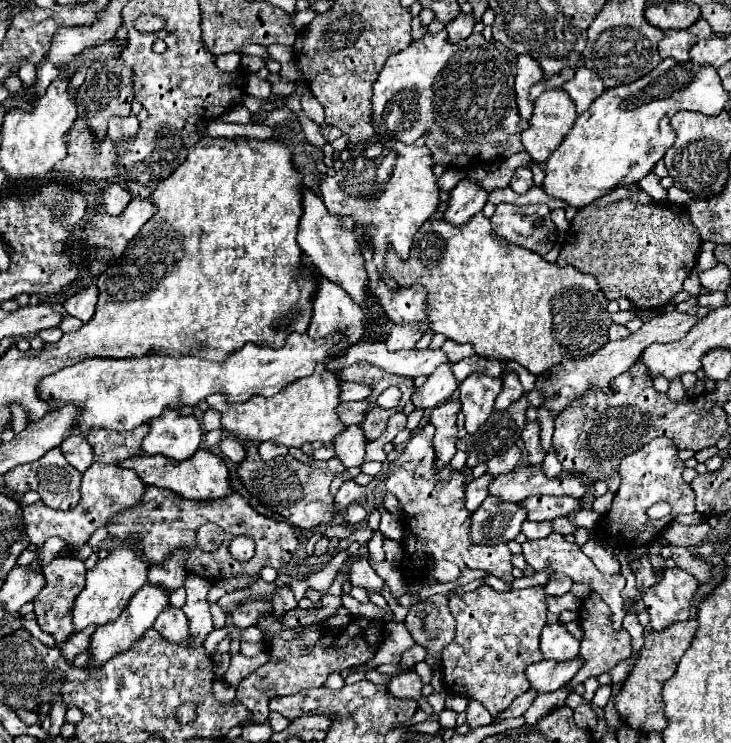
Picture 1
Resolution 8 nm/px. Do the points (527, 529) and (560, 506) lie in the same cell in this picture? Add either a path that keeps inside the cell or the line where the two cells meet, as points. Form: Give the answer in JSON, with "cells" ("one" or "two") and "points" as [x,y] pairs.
{"cells":"two","points":[[527,518],[530,521],[535,522],[551,522]]}

